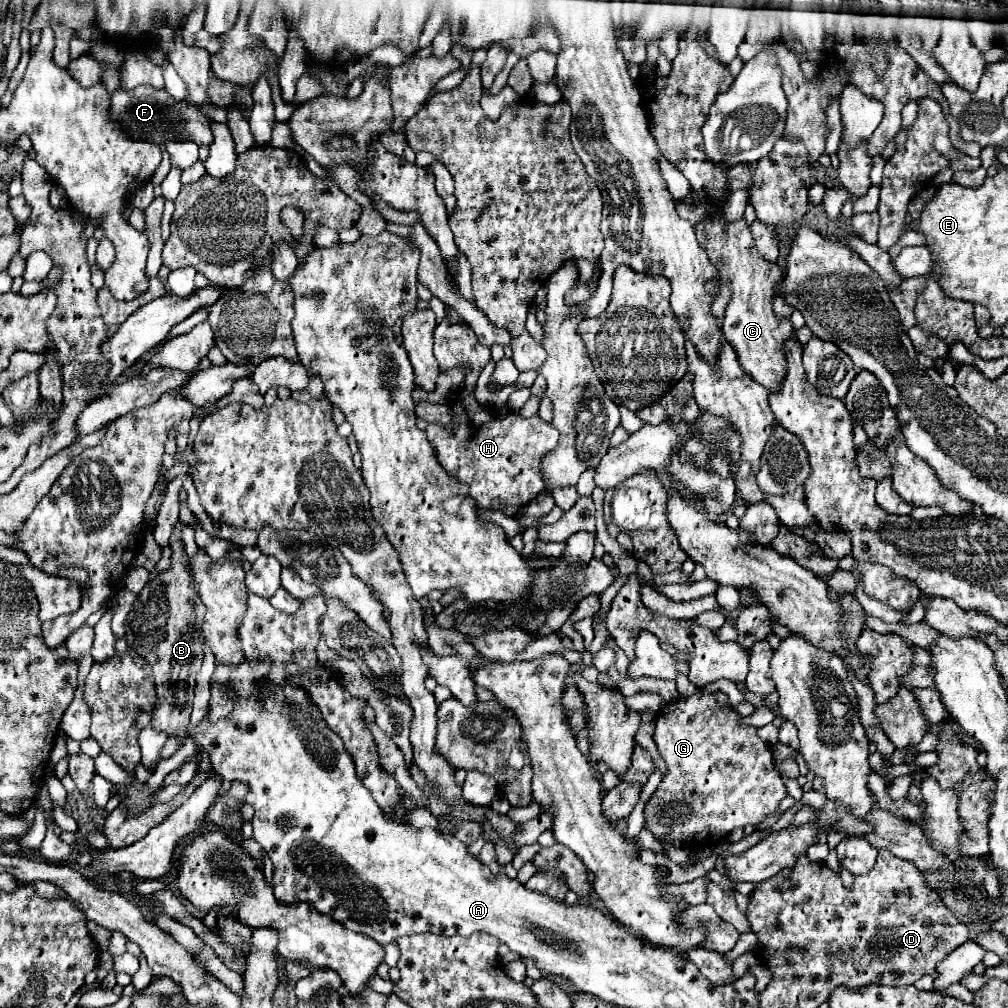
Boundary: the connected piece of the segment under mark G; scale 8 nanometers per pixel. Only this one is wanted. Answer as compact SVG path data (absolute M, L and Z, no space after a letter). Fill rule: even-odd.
M716 691L698 693L688 699L676 699L664 703L656 717L654 741L662 759L668 765L668 773L662 777L658 789L644 805L646 829L654 833L658 841L674 843L718 843L726 839L736 827L758 825L766 815L774 813L778 803L788 795L780 773L774 767L772 747L758 737L756 727L744 727L742 715L728 705L718 703Z

